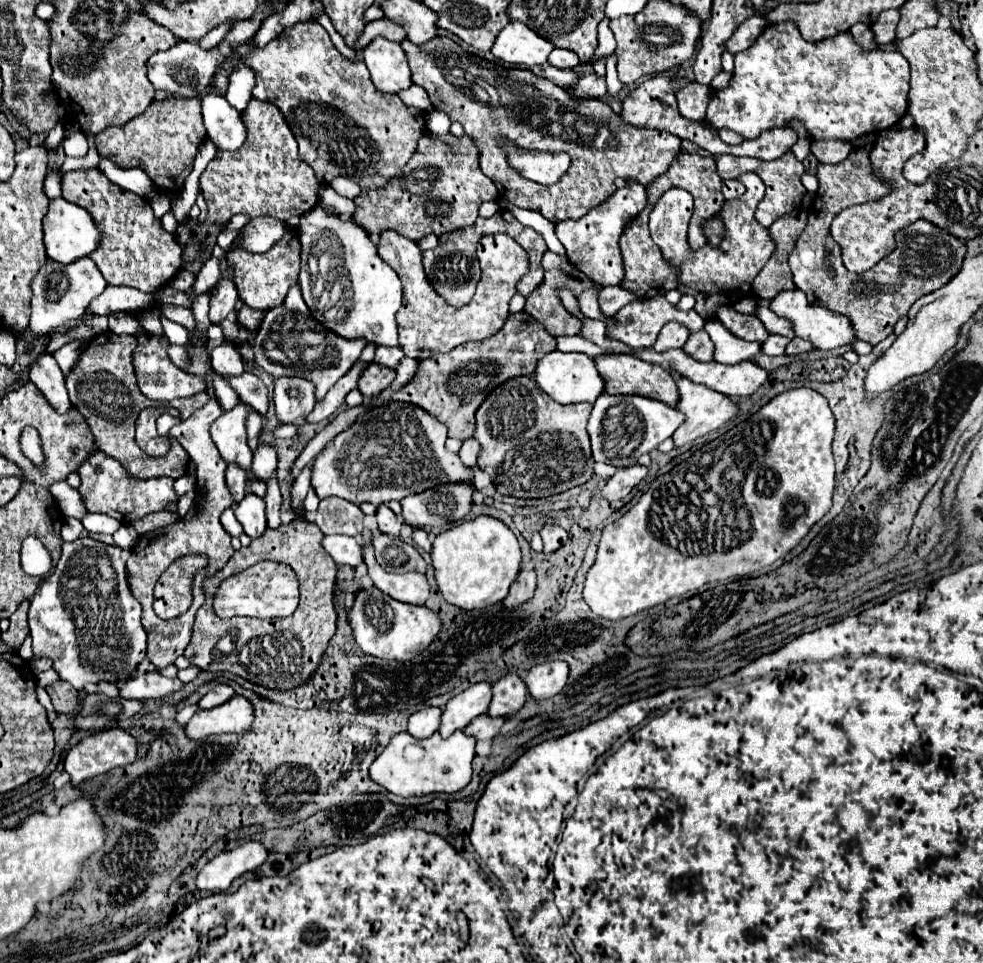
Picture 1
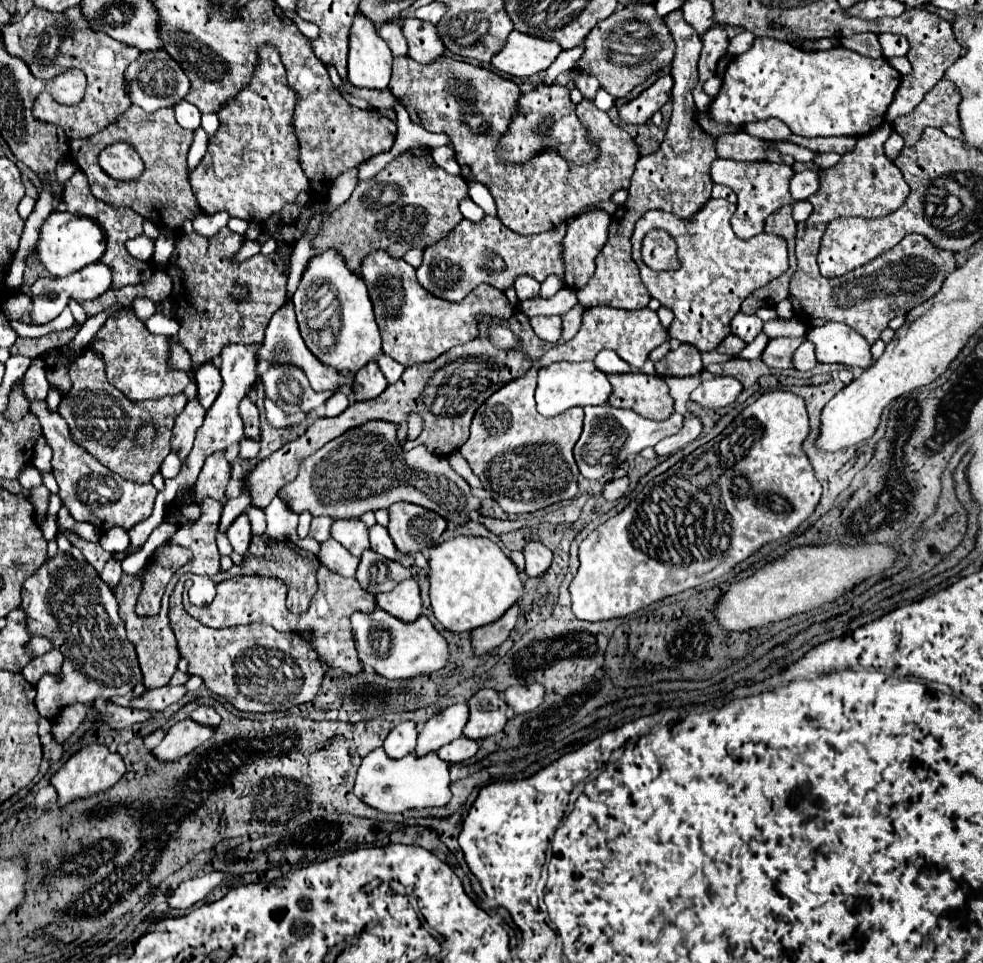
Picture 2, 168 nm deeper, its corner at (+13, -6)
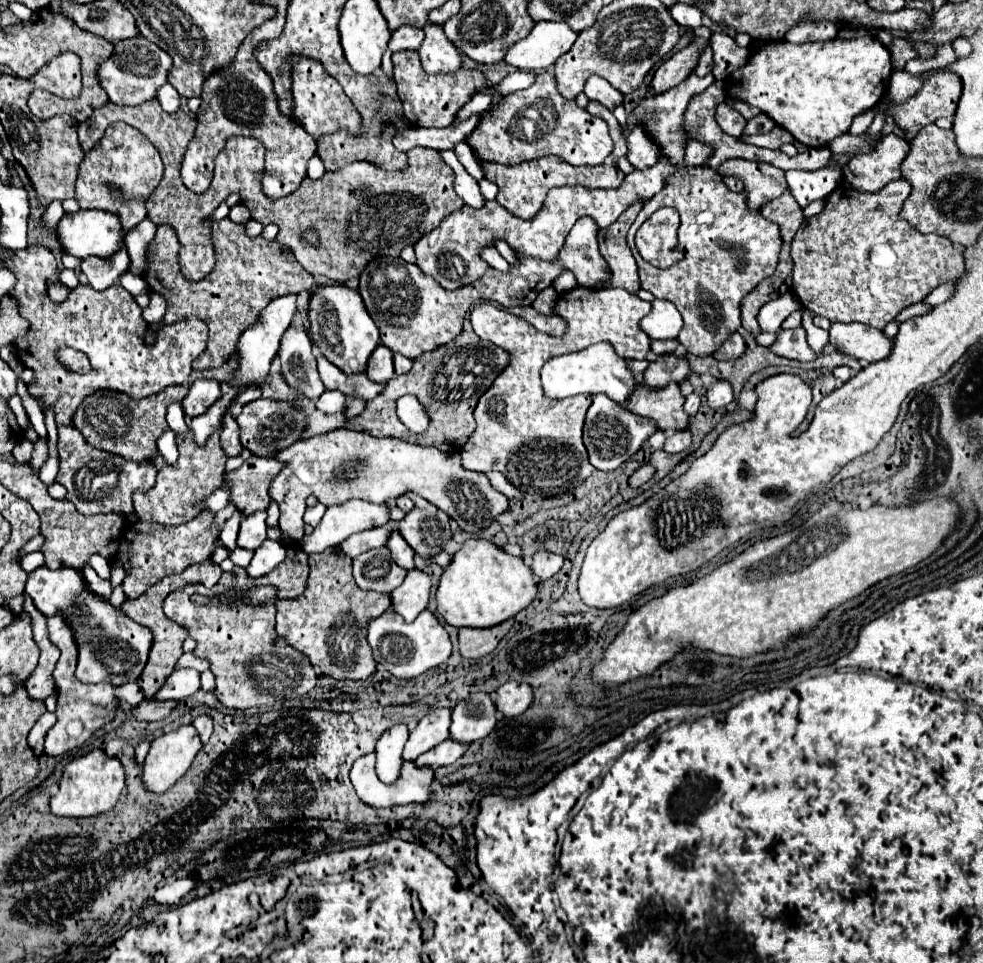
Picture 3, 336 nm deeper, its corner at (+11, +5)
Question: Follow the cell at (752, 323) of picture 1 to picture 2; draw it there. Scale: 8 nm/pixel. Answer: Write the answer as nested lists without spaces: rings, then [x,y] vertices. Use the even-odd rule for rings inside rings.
[[[730,335],[730,337],[726,337],[726,341],[722,341],[722,345],[718,345],[716,351],[722,353],[722,355],[736,357],[744,347],[746,347],[746,343],[742,339],[738,339],[736,335]]]

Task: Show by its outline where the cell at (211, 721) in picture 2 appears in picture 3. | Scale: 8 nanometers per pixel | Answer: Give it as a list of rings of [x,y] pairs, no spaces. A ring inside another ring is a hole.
[[[200,714],[200,716],[196,716],[196,718],[194,718],[194,722],[192,722],[192,724],[196,726],[196,730],[198,730],[198,734],[200,734],[202,742],[206,744],[206,742],[208,742],[208,738],[210,738],[210,734],[212,734],[212,718],[210,718],[208,714]]]

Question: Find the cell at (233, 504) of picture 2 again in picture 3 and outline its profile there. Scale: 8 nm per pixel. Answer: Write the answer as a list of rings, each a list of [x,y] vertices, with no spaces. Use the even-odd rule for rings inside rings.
[[[234,510],[234,514],[224,522],[222,530],[220,530],[220,542],[228,548],[234,550],[236,548],[236,536],[238,536],[238,526],[240,526],[242,514],[238,510]]]

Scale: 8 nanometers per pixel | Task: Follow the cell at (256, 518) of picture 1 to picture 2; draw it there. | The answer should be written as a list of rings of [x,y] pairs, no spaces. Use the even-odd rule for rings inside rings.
[[[240,515],[232,525],[230,529],[226,531],[228,535],[228,541],[232,545],[232,549],[240,555],[244,555],[248,551],[248,545],[250,545],[250,539],[252,539],[252,533],[250,533],[250,519],[246,515]]]

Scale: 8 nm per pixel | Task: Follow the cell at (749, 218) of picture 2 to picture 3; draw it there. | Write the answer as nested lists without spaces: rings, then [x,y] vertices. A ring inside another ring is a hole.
[[[730,158],[720,164],[720,176],[734,176],[744,182],[746,202],[750,210],[760,210],[770,200],[776,200],[788,186],[784,170],[768,162],[748,162],[742,158]]]

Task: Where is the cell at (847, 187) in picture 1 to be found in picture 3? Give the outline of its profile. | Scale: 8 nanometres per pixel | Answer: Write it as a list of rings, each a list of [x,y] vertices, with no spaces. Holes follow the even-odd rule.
[[[898,178],[898,182],[890,182],[872,194],[852,190],[848,182],[842,182],[826,198],[824,210],[802,222],[792,240],[792,290],[802,308],[816,316],[824,316],[830,322],[862,322],[882,330],[902,308],[922,302],[934,288],[964,274],[964,256],[948,238],[936,234],[924,236],[900,218],[899,213],[909,194],[910,182],[906,178]]]

